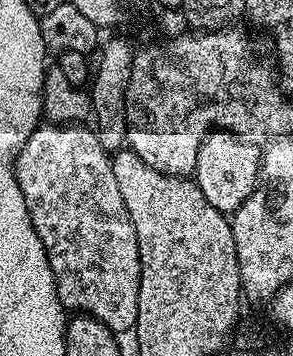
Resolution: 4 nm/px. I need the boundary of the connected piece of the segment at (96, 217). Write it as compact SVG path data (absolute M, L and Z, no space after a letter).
M45 122L36 128L16 157L16 180L26 197L30 221L42 237L54 273L60 303L72 313L83 313L102 321L117 333L131 332L138 317L140 250L134 221L122 201L109 152L102 149L95 130L88 125L57 125Z

